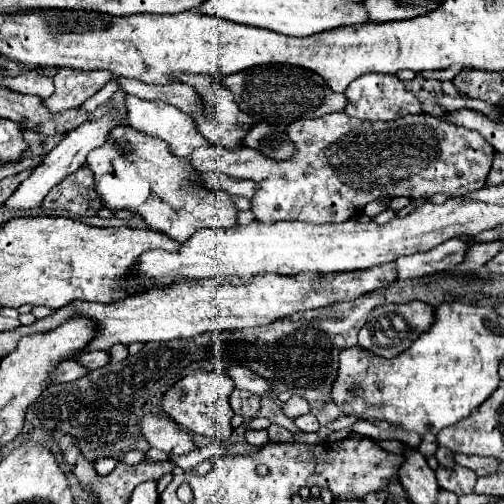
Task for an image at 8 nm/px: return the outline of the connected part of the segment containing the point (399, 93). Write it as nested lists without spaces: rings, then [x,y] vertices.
[[[373,73],[371,75],[363,75],[363,77],[355,79],[349,85],[345,95],[349,97],[345,113],[353,115],[353,117],[359,117],[359,119],[391,121],[391,119],[399,119],[399,117],[405,117],[405,115],[419,115],[419,113],[423,113],[421,99],[413,91],[409,91],[403,85],[403,81],[397,79],[397,75],[373,75]]]

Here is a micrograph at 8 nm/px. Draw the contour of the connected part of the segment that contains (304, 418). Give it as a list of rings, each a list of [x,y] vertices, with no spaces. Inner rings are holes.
[[[307,413],[307,415],[301,415],[301,417],[297,417],[295,419],[295,425],[301,429],[301,431],[305,431],[305,433],[311,433],[311,431],[319,431],[319,421],[317,421],[317,417],[313,415],[313,413]]]

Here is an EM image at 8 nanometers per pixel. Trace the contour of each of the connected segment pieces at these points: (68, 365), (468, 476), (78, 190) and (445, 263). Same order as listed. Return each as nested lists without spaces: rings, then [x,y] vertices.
[[[67,359],[63,361],[61,365],[55,367],[55,371],[51,373],[51,381],[55,383],[61,383],[61,381],[73,381],[73,379],[79,379],[87,373],[87,369],[83,369],[75,359]]]
[[[455,463],[453,467],[439,467],[437,469],[437,481],[439,481],[441,489],[453,491],[457,495],[465,495],[465,493],[473,491],[477,475],[475,475],[475,471]]]
[[[87,167],[77,169],[71,177],[65,177],[47,197],[43,209],[65,209],[79,217],[93,217],[101,207],[99,193],[95,193],[95,179]]]
[[[459,237],[447,239],[439,247],[425,251],[425,253],[415,253],[415,255],[405,255],[397,257],[397,279],[415,279],[423,275],[431,275],[437,271],[445,271],[459,261],[463,261],[467,251],[467,243]]]

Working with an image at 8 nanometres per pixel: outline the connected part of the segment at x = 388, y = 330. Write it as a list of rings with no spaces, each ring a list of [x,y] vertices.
[[[409,301],[409,303],[385,303],[385,305],[379,305],[371,311],[367,323],[361,327],[359,331],[359,345],[375,355],[381,355],[381,357],[395,357],[399,355],[401,351],[409,349],[415,339],[425,333],[427,329],[431,329],[435,323],[435,307],[431,307],[429,303],[425,301]]]

